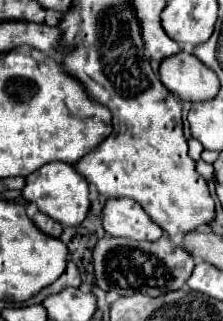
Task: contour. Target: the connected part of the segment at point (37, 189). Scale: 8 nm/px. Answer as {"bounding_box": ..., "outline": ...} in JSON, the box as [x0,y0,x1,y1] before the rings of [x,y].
{"bounding_box":[23,162,89,226],"outline":[[[51,162],[49,166],[41,166],[27,176],[27,184],[23,188],[23,198],[27,202],[35,202],[41,212],[57,220],[61,226],[79,226],[89,212],[89,184],[87,180],[65,162]]]}

